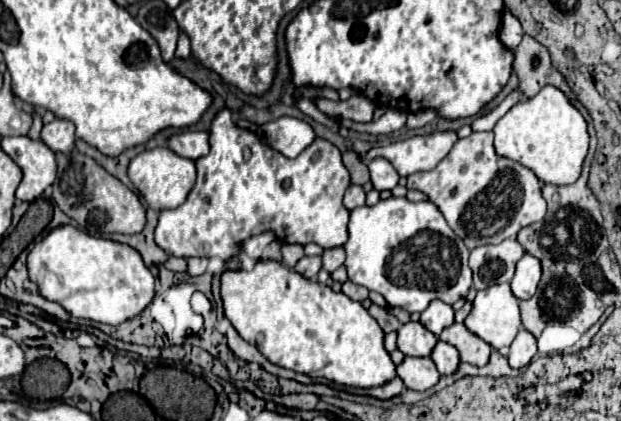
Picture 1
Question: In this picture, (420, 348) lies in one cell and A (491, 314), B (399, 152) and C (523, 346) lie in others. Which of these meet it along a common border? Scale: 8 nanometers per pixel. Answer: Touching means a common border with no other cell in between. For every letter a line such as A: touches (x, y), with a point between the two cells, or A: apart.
A: apart
B: apart
C: apart

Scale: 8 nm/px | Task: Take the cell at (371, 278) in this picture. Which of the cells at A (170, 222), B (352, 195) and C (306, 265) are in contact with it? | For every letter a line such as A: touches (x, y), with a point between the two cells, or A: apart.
A: touches (347, 229)
B: touches (357, 206)
C: apart

